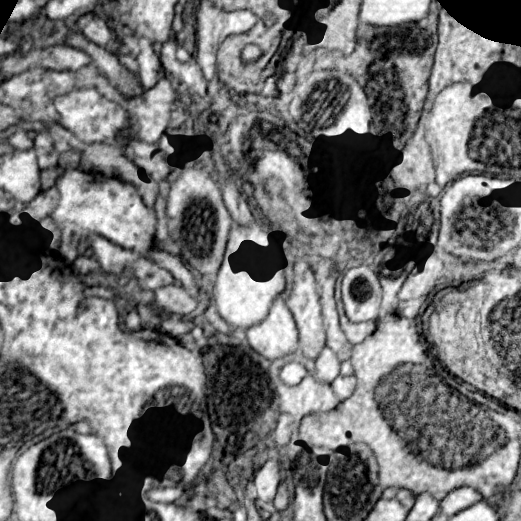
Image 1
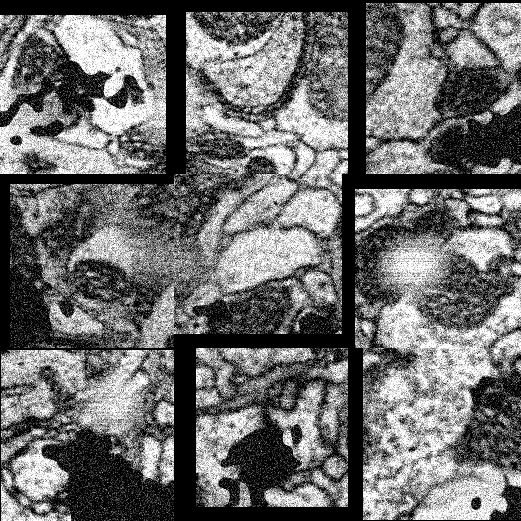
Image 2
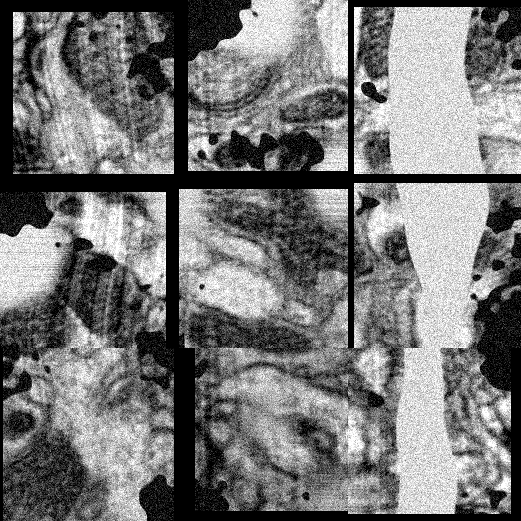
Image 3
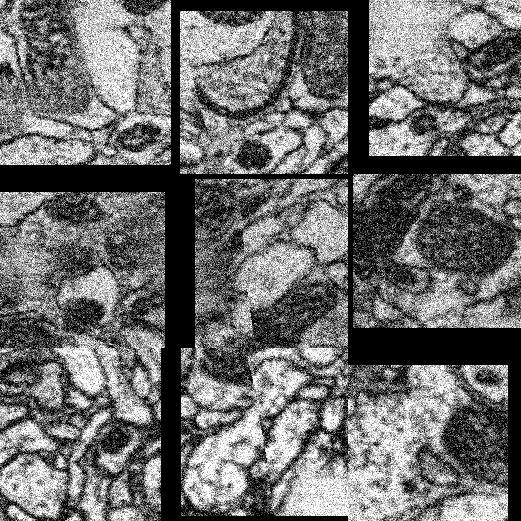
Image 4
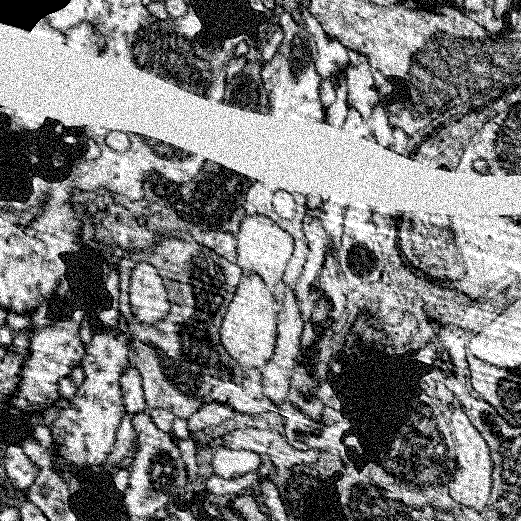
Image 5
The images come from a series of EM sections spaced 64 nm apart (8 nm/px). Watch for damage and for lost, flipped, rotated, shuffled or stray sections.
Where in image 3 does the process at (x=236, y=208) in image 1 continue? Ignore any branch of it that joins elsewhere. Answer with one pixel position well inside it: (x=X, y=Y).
(x=302, y=316)

